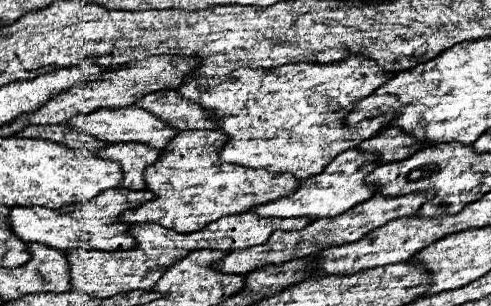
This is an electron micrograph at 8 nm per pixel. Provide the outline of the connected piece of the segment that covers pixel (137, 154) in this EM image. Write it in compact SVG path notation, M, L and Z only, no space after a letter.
M113 143L107 145L99 151L95 151L97 157L101 159L109 159L121 165L123 169L123 181L121 187L125 189L145 189L145 181L143 181L143 169L147 165L151 165L151 161L155 161L159 157L159 149L141 145L141 143Z

